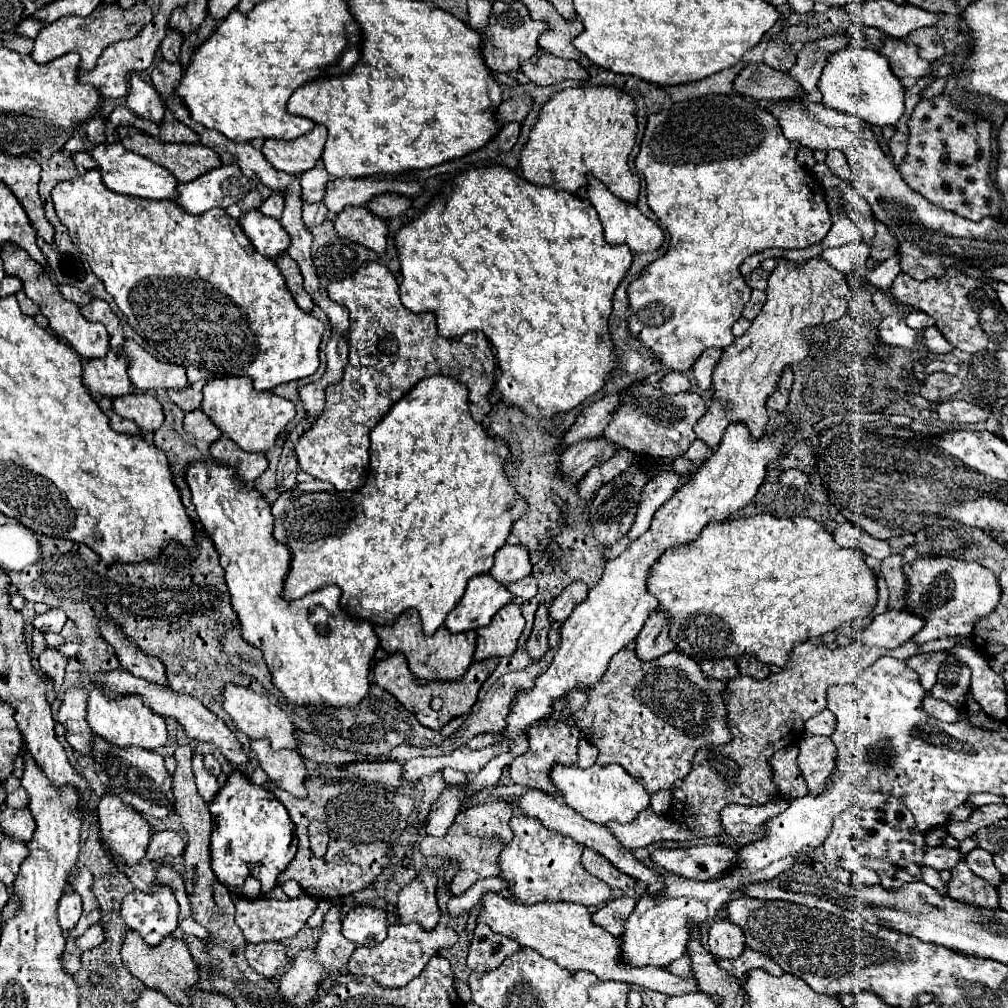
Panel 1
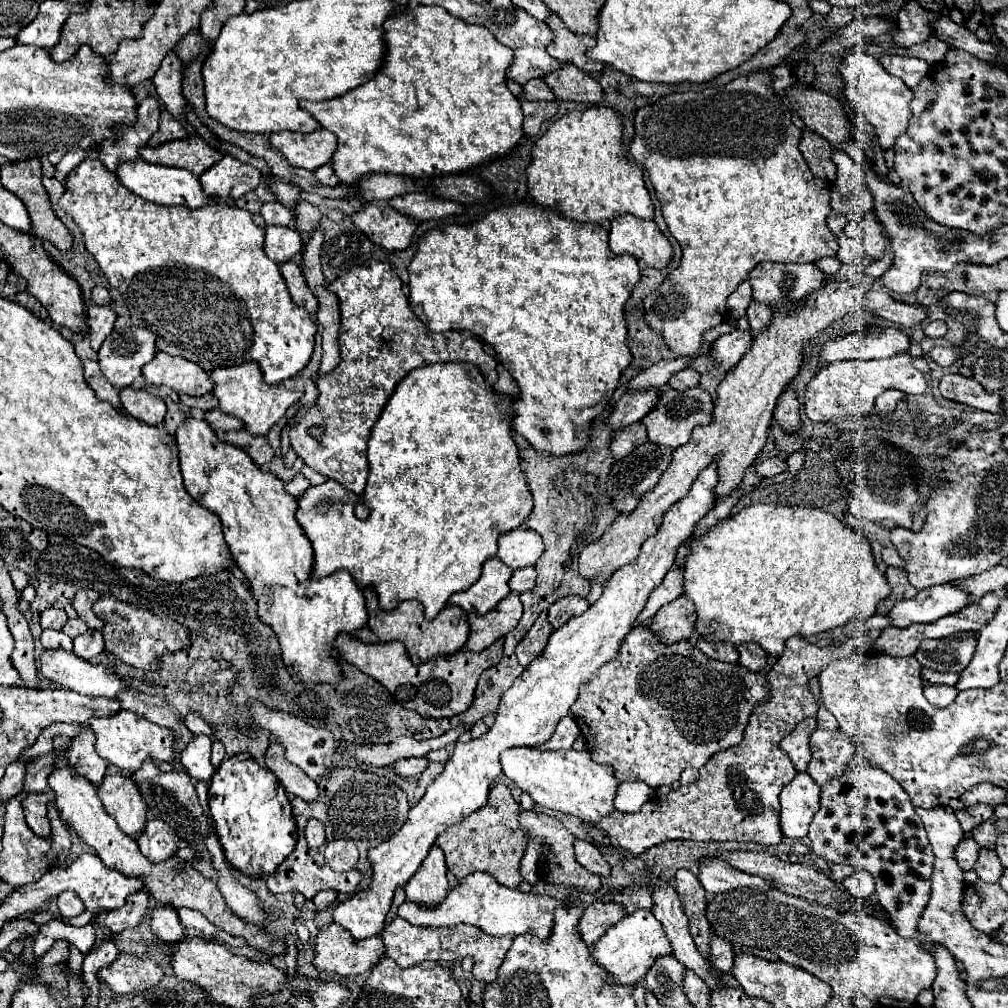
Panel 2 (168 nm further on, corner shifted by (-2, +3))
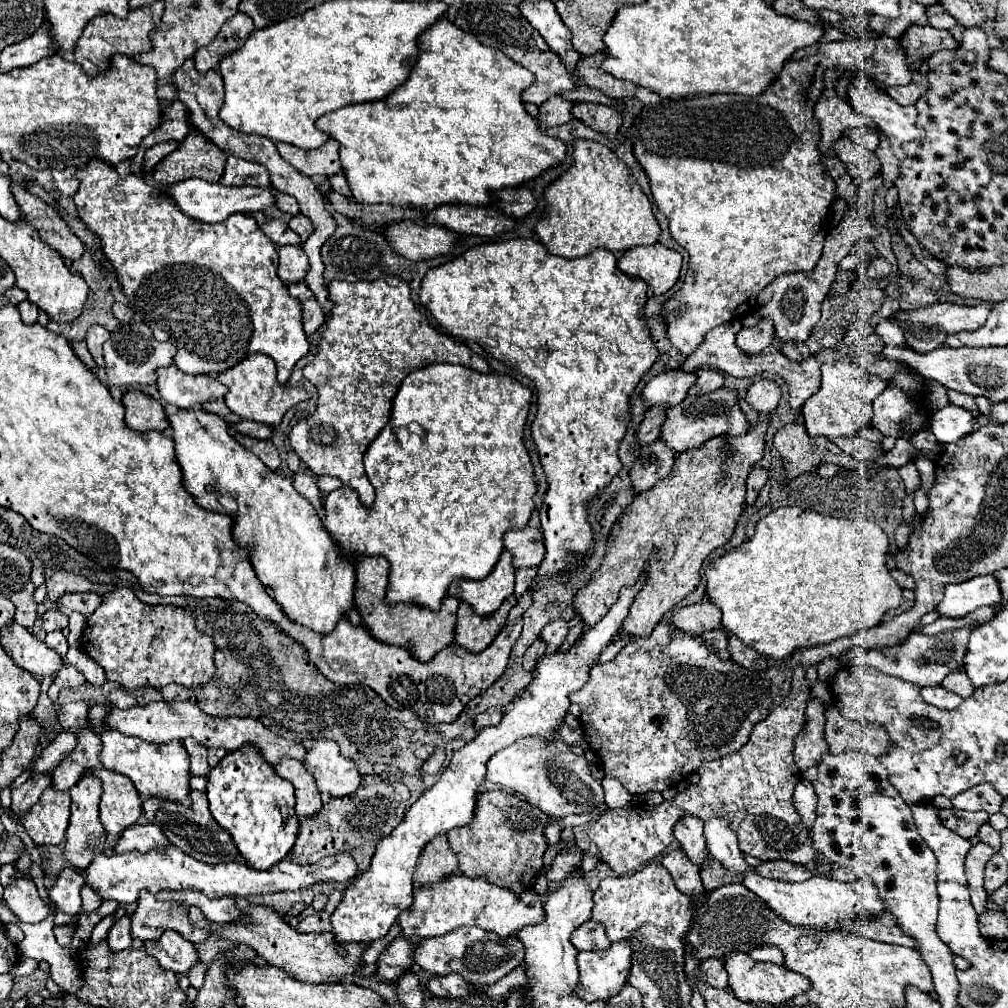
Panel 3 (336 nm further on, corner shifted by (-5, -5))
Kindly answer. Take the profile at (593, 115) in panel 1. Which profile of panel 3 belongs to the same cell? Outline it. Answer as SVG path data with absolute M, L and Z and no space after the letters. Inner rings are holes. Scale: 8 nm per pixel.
M586 139L574 141L574 165L568 169L568 173L564 173L546 189L546 201L548 209L536 225L536 235L540 237L548 253L558 257L576 259L588 255L592 249L598 247L608 249L612 253L624 253L638 245L654 245L660 235L660 225L652 213L652 203L632 179L630 169L608 147L600 143L592 143Z

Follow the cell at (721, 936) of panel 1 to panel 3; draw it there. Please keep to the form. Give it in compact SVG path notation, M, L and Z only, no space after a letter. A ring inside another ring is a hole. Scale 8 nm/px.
M706 959L700 965L700 975L702 983L714 987L714 989L726 989L728 987L728 973L724 969L722 959Z

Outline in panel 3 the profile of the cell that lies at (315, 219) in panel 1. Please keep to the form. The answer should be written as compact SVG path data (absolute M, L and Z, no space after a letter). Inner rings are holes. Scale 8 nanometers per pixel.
M304 215L292 217L292 219L290 219L290 223L288 223L288 227L300 235L302 243L304 243L304 241L310 237L310 233L314 231L314 225L312 225L312 221L310 221L308 217L304 217Z

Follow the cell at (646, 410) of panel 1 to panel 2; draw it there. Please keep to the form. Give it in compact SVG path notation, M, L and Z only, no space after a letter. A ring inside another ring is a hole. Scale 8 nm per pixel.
M691 387L687 391L663 389L655 407L643 417L641 423L645 425L647 437L651 443L677 449L689 441L693 427L707 425L711 421L711 417L713 417L713 401L705 389L701 389L701 387Z

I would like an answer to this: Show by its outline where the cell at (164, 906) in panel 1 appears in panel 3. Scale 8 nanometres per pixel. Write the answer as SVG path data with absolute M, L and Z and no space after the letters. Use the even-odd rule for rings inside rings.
M166 931L162 933L162 937L158 939L158 947L153 947L155 941L143 942L143 949L147 953L152 953L160 965L168 971L174 971L174 973L188 973L196 961L198 961L198 951L196 951L196 945L186 941L180 933L174 933L174 931Z

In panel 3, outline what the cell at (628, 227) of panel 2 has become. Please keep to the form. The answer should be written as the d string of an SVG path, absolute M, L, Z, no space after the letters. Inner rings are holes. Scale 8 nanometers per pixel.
M660 243L634 247L630 253L622 253L618 269L630 277L638 277L648 283L652 295L664 295L680 277L682 255Z

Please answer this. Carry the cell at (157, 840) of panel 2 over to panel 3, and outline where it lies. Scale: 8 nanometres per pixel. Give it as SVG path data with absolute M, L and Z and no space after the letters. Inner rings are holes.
M130 825L122 831L118 841L114 843L114 853L128 853L128 851L140 851L146 853L152 847L166 845L168 839L164 837L162 829L158 825Z

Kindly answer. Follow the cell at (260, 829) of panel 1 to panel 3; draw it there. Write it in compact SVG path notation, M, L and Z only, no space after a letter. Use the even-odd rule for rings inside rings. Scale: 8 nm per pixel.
M242 745L228 753L208 775L206 795L212 817L230 831L244 861L254 869L270 869L282 861L298 835L298 817L294 811L294 787L276 775L274 767L254 745Z

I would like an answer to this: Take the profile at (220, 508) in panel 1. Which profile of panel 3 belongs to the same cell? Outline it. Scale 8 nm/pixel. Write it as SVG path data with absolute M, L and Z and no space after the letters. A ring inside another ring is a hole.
M202 407L192 409L178 409L168 415L172 425L172 439L176 443L176 459L182 467L184 475L184 487L186 491L196 499L198 505L202 505L208 511L224 513L226 510L219 503L220 495L230 495L238 503L238 515L234 537L243 547L252 547L252 563L258 579L264 583L264 587L272 587L272 597L282 605L284 613L300 623L306 625L318 633L330 633L340 617L354 605L354 565L346 561L346 557L340 555L340 547L334 543L330 533L326 533L320 517L316 515L314 507L306 497L302 497L294 487L290 477L282 477L276 471L266 469L254 453L248 449L242 449L238 441L234 441L228 435L228 423L218 417L210 415ZM206 485L212 485L216 493L206 491Z

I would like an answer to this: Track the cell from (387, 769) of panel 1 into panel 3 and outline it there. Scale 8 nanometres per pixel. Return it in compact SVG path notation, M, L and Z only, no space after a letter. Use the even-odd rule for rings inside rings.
M434 749L434 753L422 763L422 771L434 775L434 773L438 773L438 771L442 769L444 761L446 761L446 753L444 753L444 749Z

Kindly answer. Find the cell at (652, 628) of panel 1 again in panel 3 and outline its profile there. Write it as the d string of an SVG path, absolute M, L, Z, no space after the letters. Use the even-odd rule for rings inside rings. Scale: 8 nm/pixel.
M710 601L682 607L682 609L674 611L674 615L672 615L672 623L678 629L690 631L694 635L700 635L704 631L720 627L720 619L722 619L720 609Z

